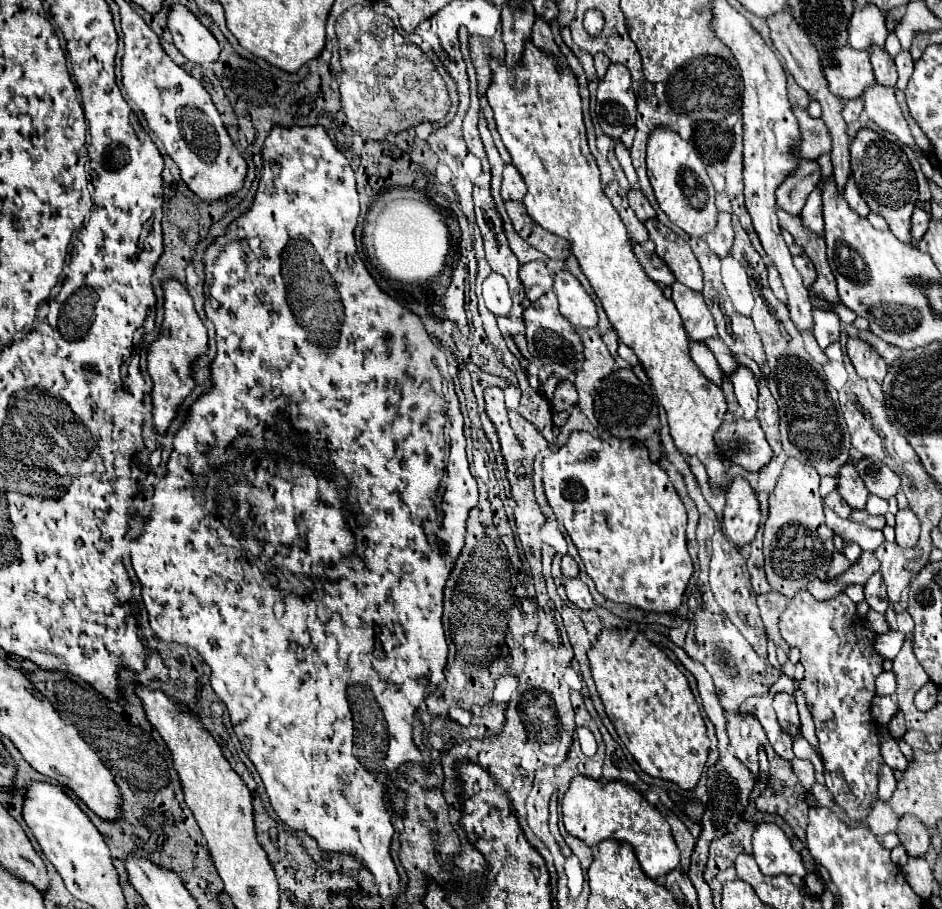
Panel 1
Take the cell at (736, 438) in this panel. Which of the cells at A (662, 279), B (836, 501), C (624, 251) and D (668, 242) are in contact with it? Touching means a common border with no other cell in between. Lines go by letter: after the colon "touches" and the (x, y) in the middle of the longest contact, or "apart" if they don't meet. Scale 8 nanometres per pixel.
A: apart
B: apart
C: touches (717, 442)
D: apart

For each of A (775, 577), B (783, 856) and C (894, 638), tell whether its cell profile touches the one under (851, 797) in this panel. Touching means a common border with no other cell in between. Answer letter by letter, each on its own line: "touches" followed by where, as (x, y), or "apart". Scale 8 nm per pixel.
A: touches (797, 592)
B: apart
C: touches (874, 649)

